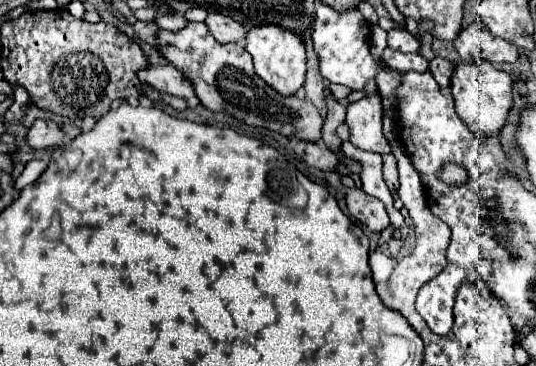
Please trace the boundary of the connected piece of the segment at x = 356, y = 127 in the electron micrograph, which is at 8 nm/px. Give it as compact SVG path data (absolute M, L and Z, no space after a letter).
M379 94L365 96L359 102L349 104L347 126L351 130L351 144L361 150L377 154L391 152L389 142L381 132L381 120L383 120L383 106Z

